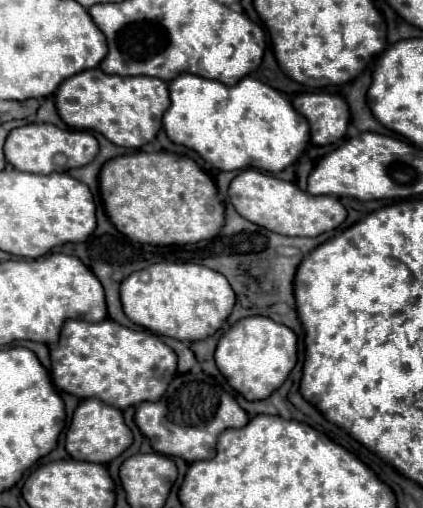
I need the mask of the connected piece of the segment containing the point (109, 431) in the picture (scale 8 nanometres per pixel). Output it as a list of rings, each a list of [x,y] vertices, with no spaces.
[[[86,398],[78,404],[72,416],[72,424],[66,432],[66,452],[74,460],[106,464],[116,456],[120,456],[130,444],[132,444],[132,432],[124,424],[122,412],[118,408],[108,406],[98,398]]]

